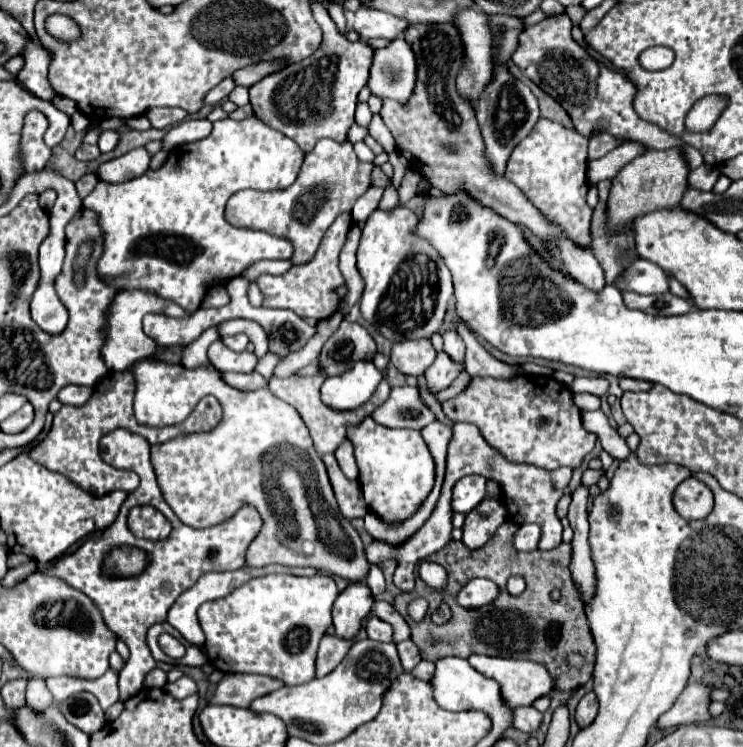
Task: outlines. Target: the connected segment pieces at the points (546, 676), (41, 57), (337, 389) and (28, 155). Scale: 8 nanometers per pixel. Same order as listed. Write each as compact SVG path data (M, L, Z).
M471 656L469 664L501 684L503 698L511 706L531 706L537 698L547 696L555 684L547 668L531 660L515 658L491 658L491 656Z
M29 38L27 44L27 52L23 52L25 56L25 66L23 70L17 74L17 80L31 90L35 96L45 98L45 100L53 100L57 96L57 92L53 90L53 86L47 80L47 68L49 68L49 52L37 44L35 40Z
M359 360L347 372L325 378L321 386L323 402L331 408L353 410L371 398L381 378L381 370L371 360Z
M30 111L25 119L23 132L21 132L21 160L23 172L39 172L45 168L51 148L45 146L43 134L48 127L48 119L39 111Z

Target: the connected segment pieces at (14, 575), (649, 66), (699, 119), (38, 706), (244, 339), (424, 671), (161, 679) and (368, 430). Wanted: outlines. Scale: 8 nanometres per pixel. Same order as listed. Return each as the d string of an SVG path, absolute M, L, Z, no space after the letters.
M31 560L31 562L25 562L25 564L21 564L21 566L15 566L15 568L11 568L7 574L5 574L5 578L1 580L1 584L3 586L7 586L7 588L11 588L11 586L15 586L17 582L23 582L29 574L33 574L37 570L37 564Z
M667 47L648 48L639 55L639 63L646 70L657 71L669 67L675 58L674 52Z
M715 94L703 96L687 114L687 130L709 130L725 106L727 98L719 98Z
M29 680L27 686L27 704L29 708L33 708L33 712L43 712L45 708L49 708L51 702L51 692L45 686L45 680Z
M237 334L233 338L223 338L223 344L235 352L243 352L249 343L249 338L243 334Z
M421 660L421 662L411 670L411 674L413 674L415 678L419 678L419 680L429 682L429 680L433 678L433 674L435 674L435 664L433 664L433 662L425 662L425 660Z
M155 668L155 672L151 672L151 676L147 676L145 680L145 688L163 688L167 682L167 674L161 668Z
M371 417L347 426L347 438L353 444L359 466L359 484L367 508L387 524L399 524L411 518L427 498L435 482L435 460L421 436L412 429L383 428Z

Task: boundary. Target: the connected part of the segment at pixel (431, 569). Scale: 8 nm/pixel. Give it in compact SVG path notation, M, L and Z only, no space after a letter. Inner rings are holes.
M423 562L419 566L419 572L421 572L421 578L433 588L443 588L443 584L447 582L447 572L443 572L443 568L439 568L439 564Z

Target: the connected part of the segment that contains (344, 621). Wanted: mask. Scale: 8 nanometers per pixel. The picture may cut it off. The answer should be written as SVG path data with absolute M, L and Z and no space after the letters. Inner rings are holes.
M365 582L349 584L333 604L333 628L335 636L343 640L355 640L361 630L363 618L371 612L373 596Z

